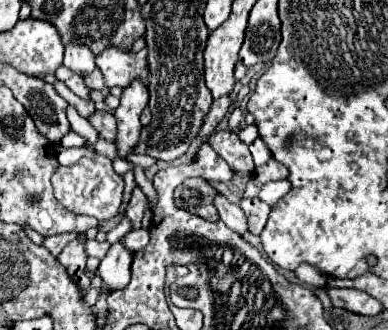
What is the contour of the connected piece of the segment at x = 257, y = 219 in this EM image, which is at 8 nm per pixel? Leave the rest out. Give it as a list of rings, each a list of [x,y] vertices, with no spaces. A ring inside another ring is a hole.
[[[259,197],[253,199],[243,199],[241,201],[241,209],[247,215],[247,223],[249,223],[249,231],[253,235],[259,235],[267,223],[269,217],[269,205],[263,203]]]

